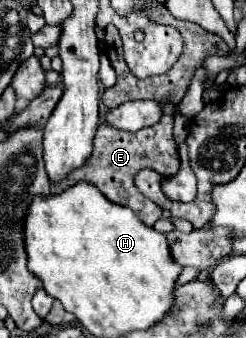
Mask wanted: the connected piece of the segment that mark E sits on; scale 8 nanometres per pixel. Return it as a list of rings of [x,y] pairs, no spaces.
[[[163,115],[161,121],[153,127],[141,129],[137,133],[133,133],[131,137],[121,137],[121,131],[111,127],[111,125],[101,125],[97,129],[95,135],[95,149],[91,155],[91,161],[85,163],[83,167],[75,169],[61,185],[53,185],[51,191],[55,193],[55,189],[65,189],[71,187],[79,181],[87,181],[91,185],[95,185],[111,203],[123,205],[133,209],[133,213],[145,223],[145,225],[153,225],[163,209],[157,207],[151,199],[147,199],[145,195],[141,195],[135,187],[135,175],[141,169],[153,169],[157,171],[161,177],[171,177],[179,171],[179,155],[177,155],[177,145],[173,141],[173,115]]]

